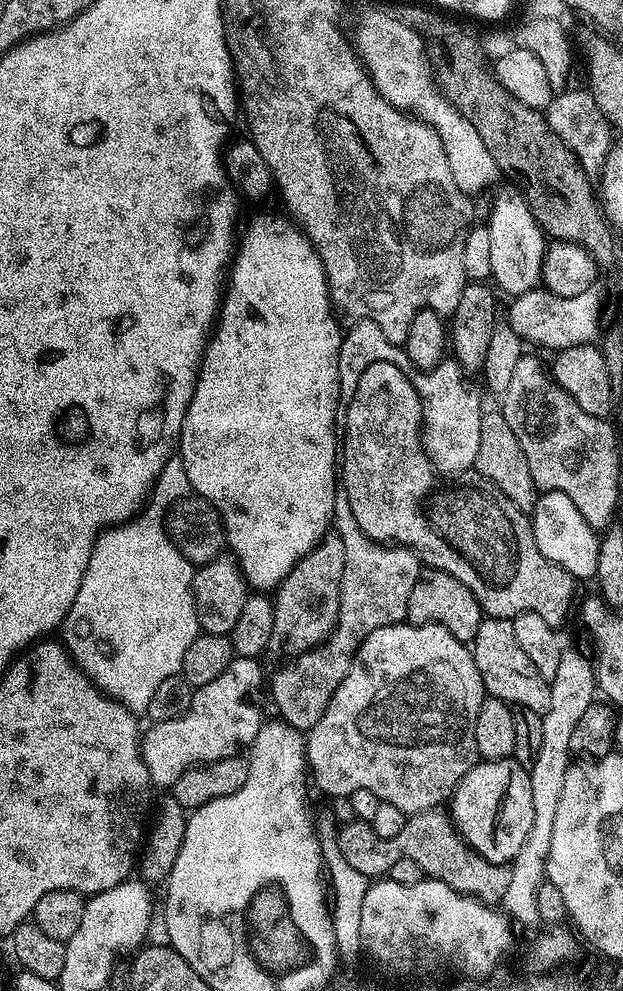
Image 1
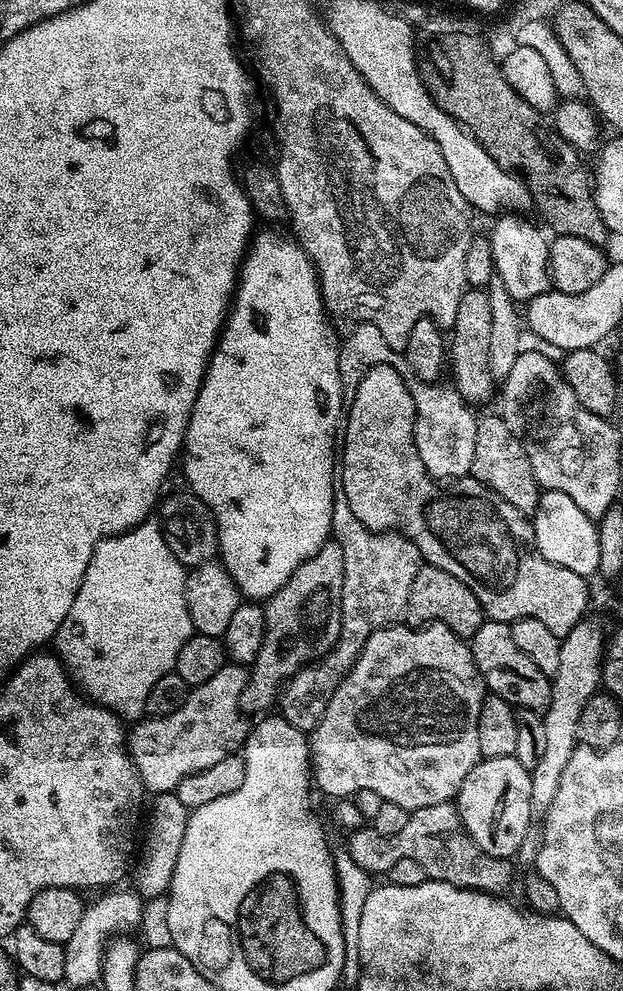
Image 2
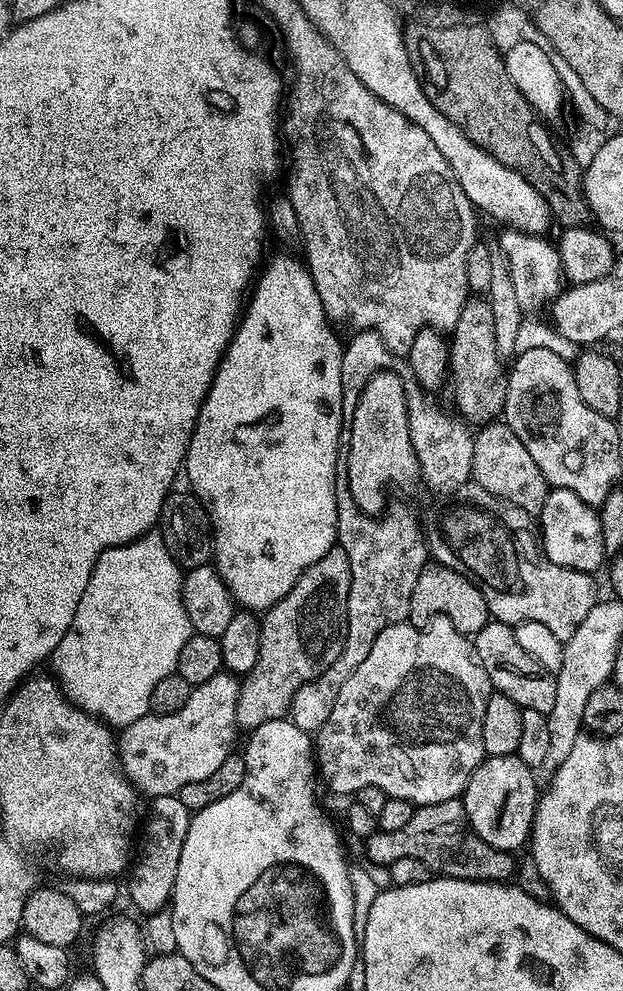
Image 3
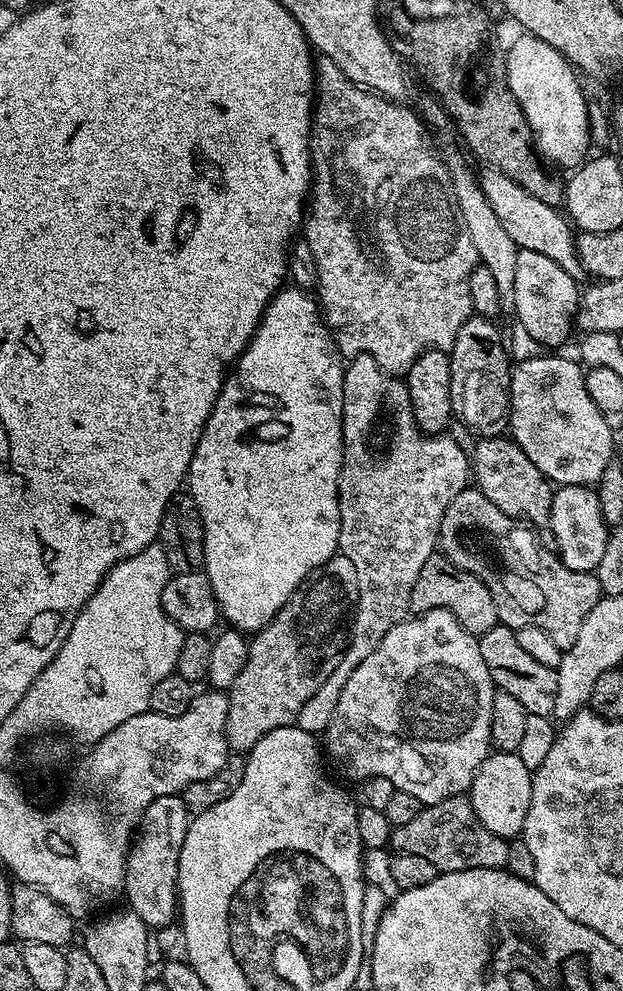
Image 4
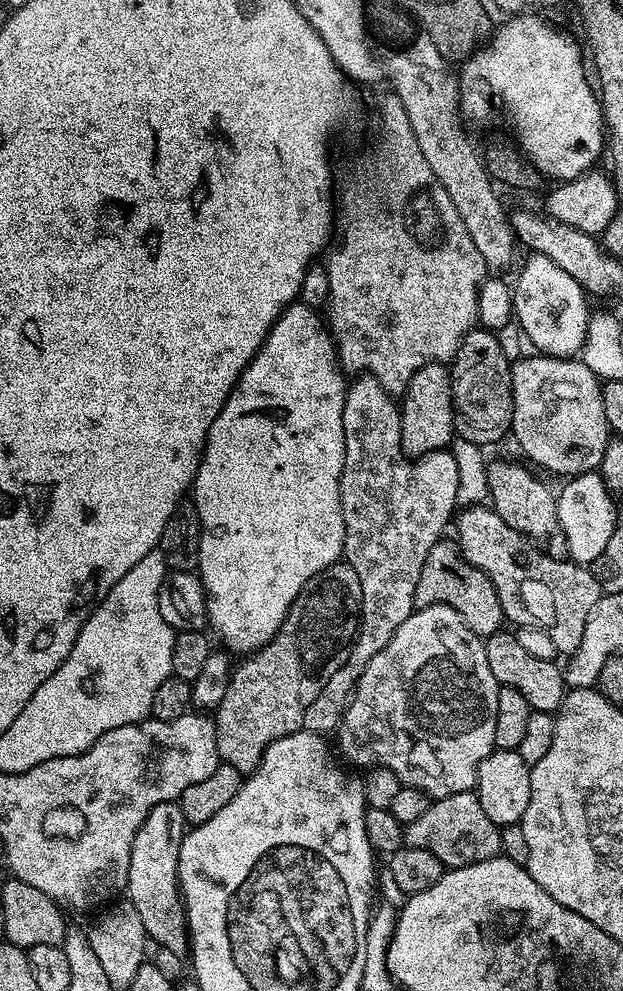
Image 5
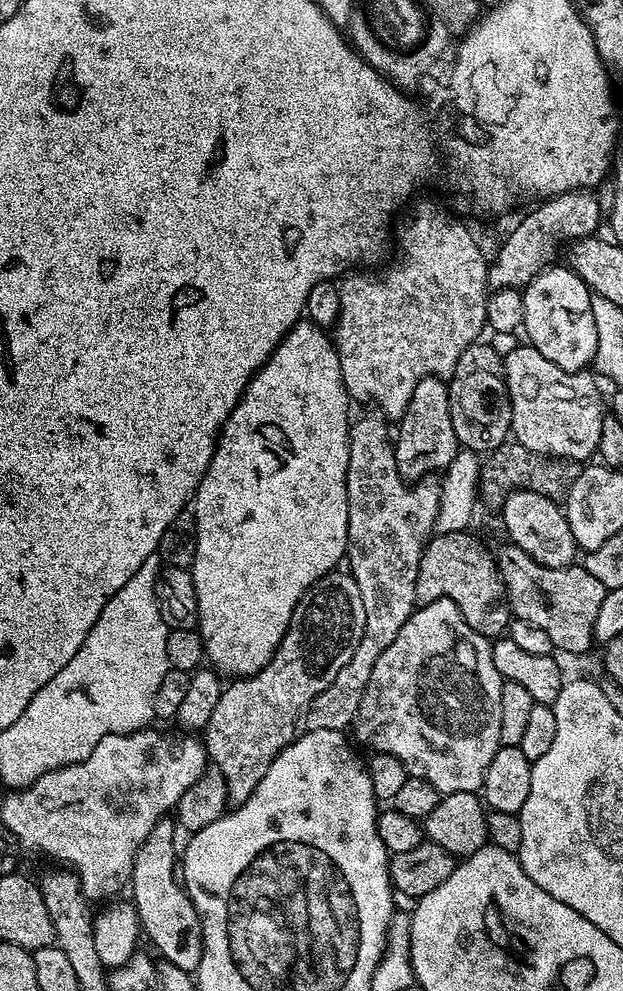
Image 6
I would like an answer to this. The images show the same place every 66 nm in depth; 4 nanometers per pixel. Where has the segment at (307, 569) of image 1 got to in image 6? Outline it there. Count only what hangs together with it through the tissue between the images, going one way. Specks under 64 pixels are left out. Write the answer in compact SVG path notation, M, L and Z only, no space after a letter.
M347 570L327 572L318 582L314 582L302 594L298 606L294 606L294 614L288 623L286 634L278 646L278 650L252 676L236 678L225 687L218 698L218 706L210 713L210 722L202 730L202 743L208 751L209 761L222 774L224 785L228 791L228 799L233 805L246 802L250 794L262 782L266 770L270 770L270 762L285 748L302 735L302 725L306 718L306 710L310 710L310 702L334 682L334 677L350 657L354 654L354 646L362 638L362 630L366 626L366 606L362 606L362 594L358 594L358 582Z

